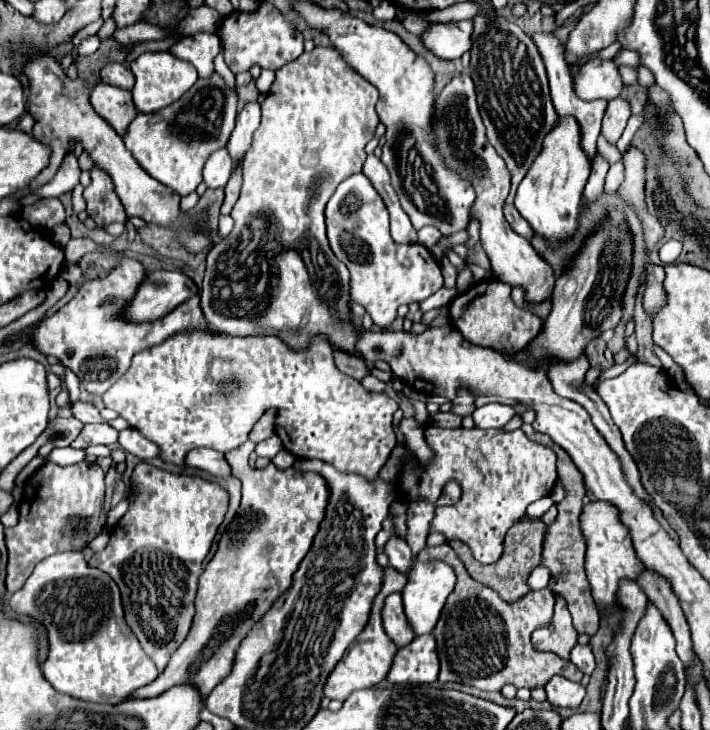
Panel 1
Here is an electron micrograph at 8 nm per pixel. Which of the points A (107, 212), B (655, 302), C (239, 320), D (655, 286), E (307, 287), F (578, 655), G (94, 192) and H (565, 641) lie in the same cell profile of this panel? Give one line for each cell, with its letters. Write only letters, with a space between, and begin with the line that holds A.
A G
B D
C E
F
H

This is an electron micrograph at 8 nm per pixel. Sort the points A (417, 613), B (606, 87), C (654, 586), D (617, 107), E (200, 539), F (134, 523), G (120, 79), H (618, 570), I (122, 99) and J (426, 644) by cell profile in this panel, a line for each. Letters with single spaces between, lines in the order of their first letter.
A
B
C
D
E F
G
H
I
J

